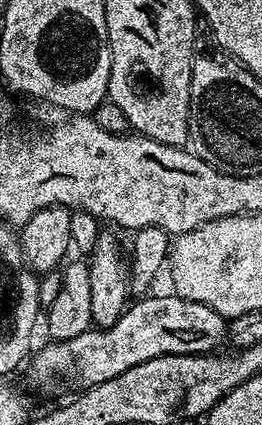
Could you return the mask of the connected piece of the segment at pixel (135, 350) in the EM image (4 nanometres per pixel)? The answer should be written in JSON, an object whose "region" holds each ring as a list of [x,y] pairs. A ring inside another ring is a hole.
{"region":[[[175,292],[167,293],[137,297],[124,311],[118,324],[107,328],[89,328],[69,342],[49,341],[48,346],[40,351],[37,349],[26,366],[27,389],[50,394],[68,385],[79,392],[106,380],[114,380],[114,376],[122,376],[126,368],[154,360],[154,356],[213,353],[219,347],[216,345],[225,341],[226,319],[206,304],[186,300]]]}

